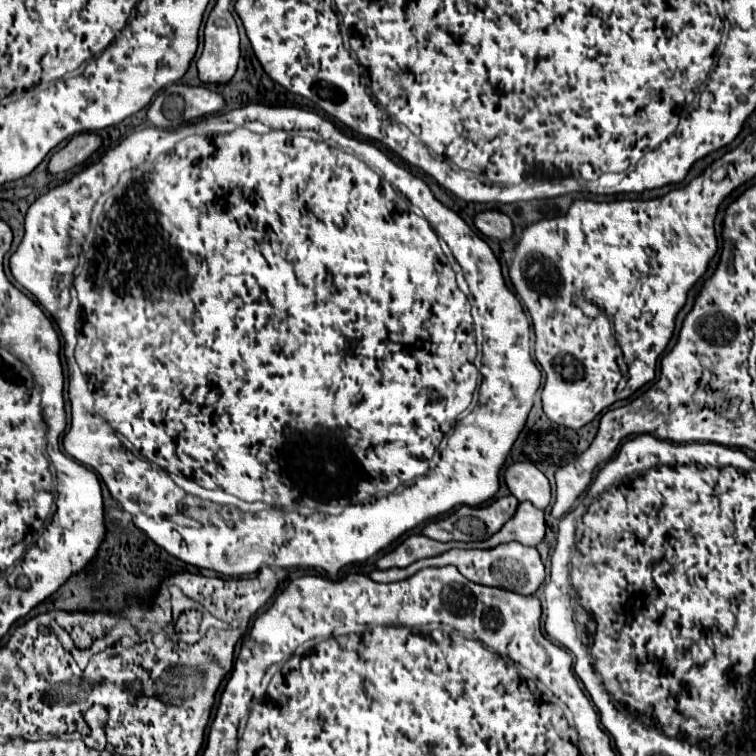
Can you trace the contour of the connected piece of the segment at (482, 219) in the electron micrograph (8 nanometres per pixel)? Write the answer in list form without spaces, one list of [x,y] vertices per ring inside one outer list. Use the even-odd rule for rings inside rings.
[[[488,210],[488,212],[480,212],[476,218],[474,218],[474,224],[476,228],[488,236],[488,238],[498,238],[498,240],[506,240],[506,238],[512,238],[514,236],[514,224],[512,220],[502,214],[502,212],[496,212],[496,210]]]

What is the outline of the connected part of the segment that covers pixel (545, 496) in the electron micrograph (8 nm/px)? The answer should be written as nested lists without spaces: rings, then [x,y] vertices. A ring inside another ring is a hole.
[[[516,462],[506,470],[506,484],[510,492],[520,500],[528,500],[540,510],[550,504],[552,488],[548,478],[530,462]]]

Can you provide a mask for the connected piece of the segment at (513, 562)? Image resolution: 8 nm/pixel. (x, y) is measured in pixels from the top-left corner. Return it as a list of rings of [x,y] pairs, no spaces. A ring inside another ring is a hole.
[[[510,542],[510,544],[500,544],[492,550],[450,550],[450,552],[444,552],[440,556],[432,556],[432,558],[422,558],[418,562],[414,562],[412,566],[408,568],[390,568],[390,570],[374,570],[370,572],[370,578],[376,580],[376,582],[398,582],[398,580],[406,580],[408,576],[416,574],[418,570],[426,568],[426,566],[456,566],[458,572],[462,576],[466,576],[468,580],[472,582],[478,582],[478,584],[486,584],[486,586],[498,586],[498,588],[504,588],[504,590],[510,590],[510,592],[516,592],[516,594],[522,594],[522,596],[530,596],[534,594],[540,584],[544,582],[546,578],[546,568],[542,564],[542,558],[538,554],[536,548],[530,548],[530,546],[524,546],[524,544],[516,544],[516,542]]]

